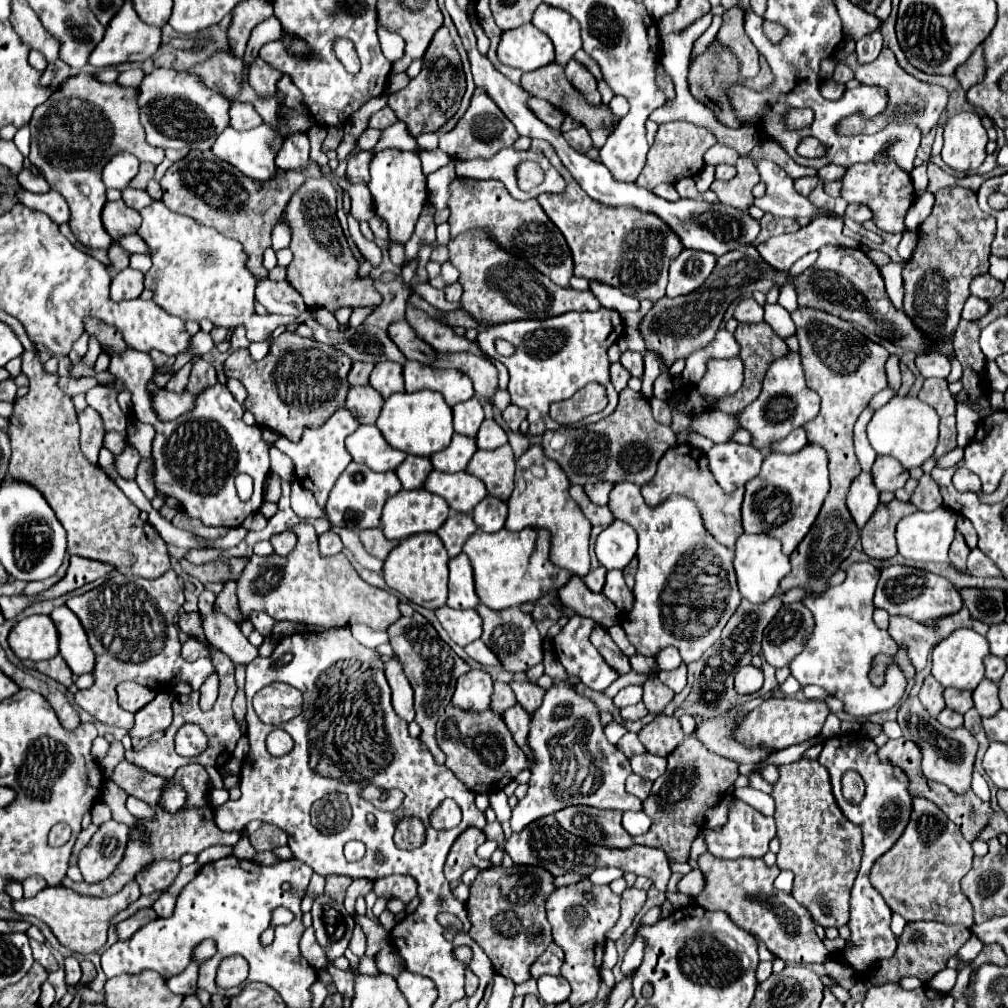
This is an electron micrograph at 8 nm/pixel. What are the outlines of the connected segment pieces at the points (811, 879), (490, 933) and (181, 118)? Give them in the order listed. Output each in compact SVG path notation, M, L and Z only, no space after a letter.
M805 757L789 765L779 765L779 779L777 783L773 783L771 797L775 799L775 823L777 837L781 843L781 849L777 853L777 867L795 873L793 897L797 899L799 905L807 907L807 911L823 927L845 925L849 921L849 891L861 865L861 829L847 821L839 811L835 797L831 793L827 769L817 761L809 761Z
M489 867L477 875L465 903L471 921L469 935L487 953L495 973L515 983L529 979L529 965L553 941L551 925L545 917L545 901L553 891L553 875L543 871L543 867Z
M155 69L145 75L139 87L139 111L141 125L147 133L147 143L161 149L211 149L215 139L229 125L229 109L233 99L215 95L199 77L187 71Z

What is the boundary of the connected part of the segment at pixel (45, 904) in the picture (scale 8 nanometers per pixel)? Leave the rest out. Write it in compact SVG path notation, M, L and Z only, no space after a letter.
M135 881L125 885L119 893L111 897L87 897L67 887L45 887L31 899L13 901L13 909L21 915L33 915L39 921L43 921L53 931L53 935L63 947L75 953L91 953L91 949L101 949L107 943L107 931L109 931L111 917L123 911L139 895L141 895L139 885Z

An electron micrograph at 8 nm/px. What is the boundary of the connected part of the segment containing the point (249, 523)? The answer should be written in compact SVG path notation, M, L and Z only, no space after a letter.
M255 511L253 515L249 515L249 517L243 521L243 527L245 527L247 531L261 531L265 525L267 525L267 519L263 517L261 511Z

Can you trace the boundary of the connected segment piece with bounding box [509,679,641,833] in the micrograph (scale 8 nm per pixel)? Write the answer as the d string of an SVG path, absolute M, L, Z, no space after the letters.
M557 679L557 685L547 689L543 705L531 715L529 745L535 753L535 765L531 767L529 791L513 809L509 821L513 833L569 805L619 811L641 809L641 799L625 791L625 779L631 775L629 759L605 739L595 703L579 695L569 683Z

